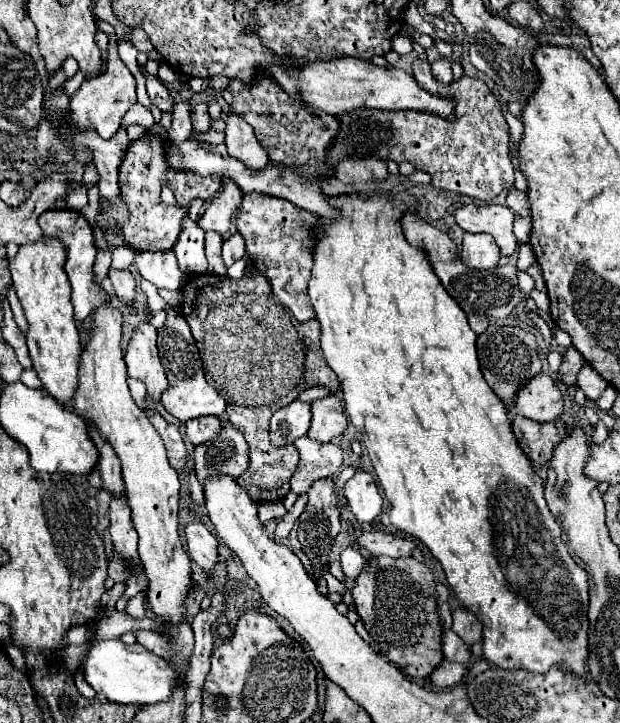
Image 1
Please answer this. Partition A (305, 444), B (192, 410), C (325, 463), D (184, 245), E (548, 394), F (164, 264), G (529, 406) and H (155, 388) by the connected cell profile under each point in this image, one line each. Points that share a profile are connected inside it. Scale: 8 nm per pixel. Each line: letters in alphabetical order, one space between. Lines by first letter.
A C
B
D
E G
F
H

